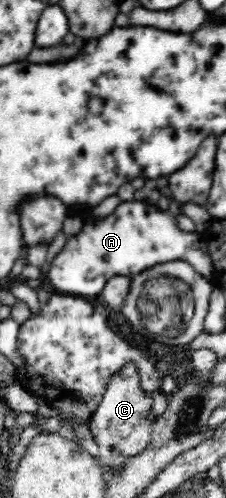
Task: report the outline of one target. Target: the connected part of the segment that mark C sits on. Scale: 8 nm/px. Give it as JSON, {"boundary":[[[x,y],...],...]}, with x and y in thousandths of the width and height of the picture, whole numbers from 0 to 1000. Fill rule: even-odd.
{"boundary":[[[588,725],[553,731],[527,747],[509,747],[509,753],[491,757],[398,855],[407,880],[438,894],[429,918],[442,932],[518,940],[571,916],[633,908],[642,896],[668,888],[677,839],[686,839],[686,829],[673,825],[673,789],[633,783],[606,729]]]}

